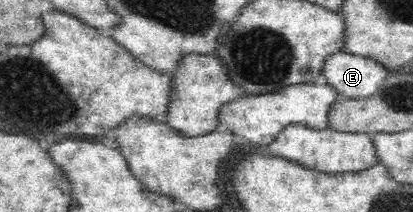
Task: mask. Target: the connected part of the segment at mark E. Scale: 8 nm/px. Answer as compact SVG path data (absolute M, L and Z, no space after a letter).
M342 50L326 57L320 74L321 80L338 93L337 100L343 101L376 94L389 72L376 59Z

